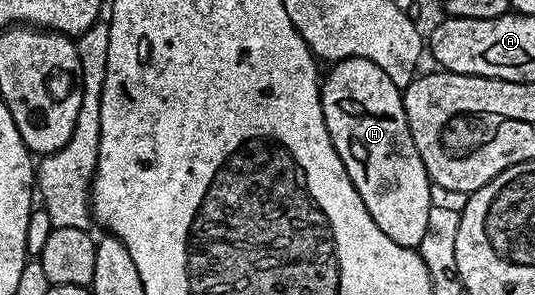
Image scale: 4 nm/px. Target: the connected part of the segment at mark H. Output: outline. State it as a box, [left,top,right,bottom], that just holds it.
[319,56,433,249]

